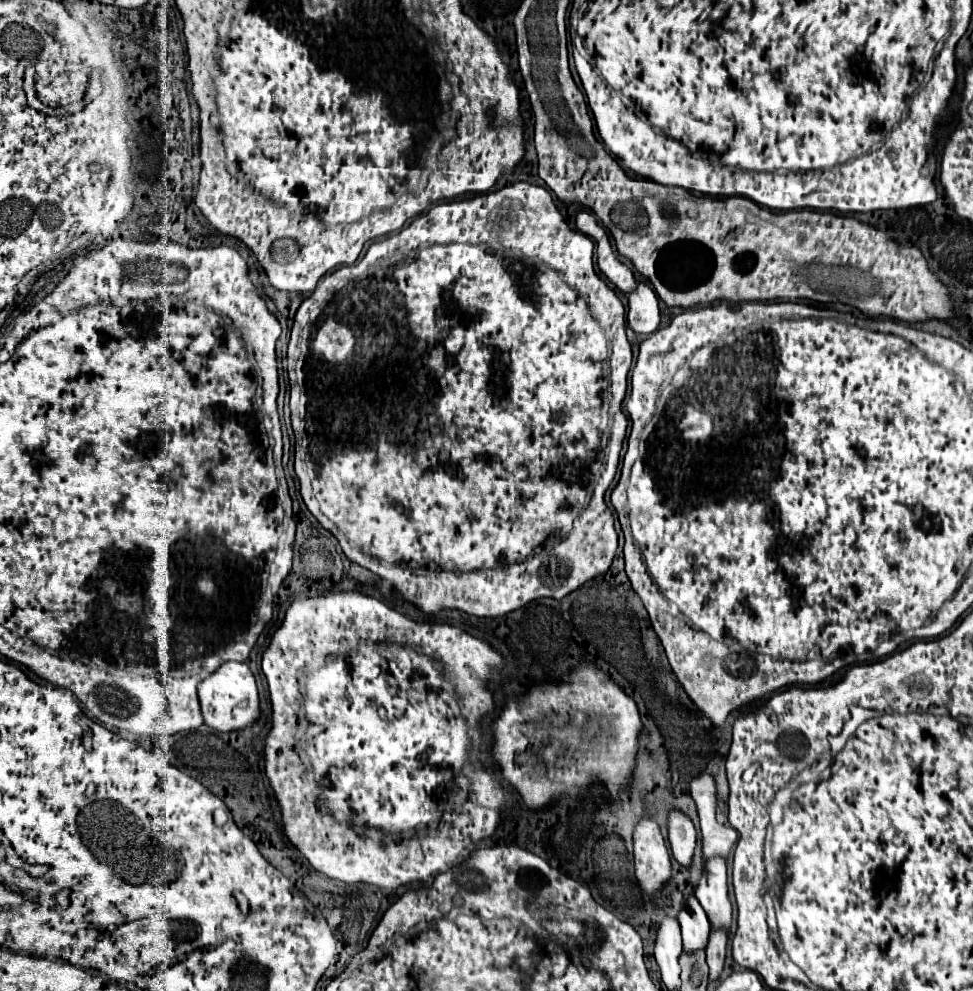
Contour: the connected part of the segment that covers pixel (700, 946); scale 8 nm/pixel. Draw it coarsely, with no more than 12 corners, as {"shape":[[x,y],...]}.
{"shape":[[696,897],[678,915],[684,951],[704,951],[710,923]]}

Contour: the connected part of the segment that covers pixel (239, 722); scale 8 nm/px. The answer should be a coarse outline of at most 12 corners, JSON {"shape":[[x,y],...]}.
{"shape":[[224,663],[200,683],[206,725],[222,733],[260,715],[246,663]]}

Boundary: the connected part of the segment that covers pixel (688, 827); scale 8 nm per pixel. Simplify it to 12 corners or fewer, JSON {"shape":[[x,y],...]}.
{"shape":[[670,811],[668,837],[674,859],[688,869],[696,849],[696,829]]}

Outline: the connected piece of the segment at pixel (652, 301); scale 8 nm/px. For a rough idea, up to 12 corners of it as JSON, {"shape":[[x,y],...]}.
{"shape":[[638,283],[628,295],[628,327],[652,335],[660,325],[656,293]]}

